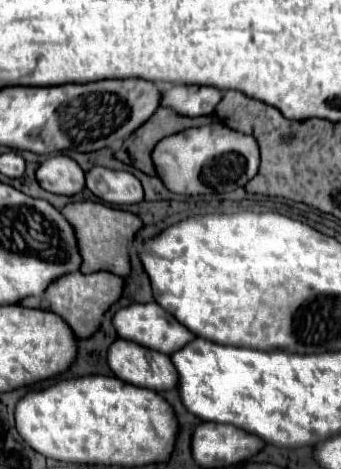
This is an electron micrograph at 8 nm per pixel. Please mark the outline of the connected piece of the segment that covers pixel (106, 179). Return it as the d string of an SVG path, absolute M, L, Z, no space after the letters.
M93 167L87 173L87 189L113 205L135 205L143 201L143 187L129 171Z

